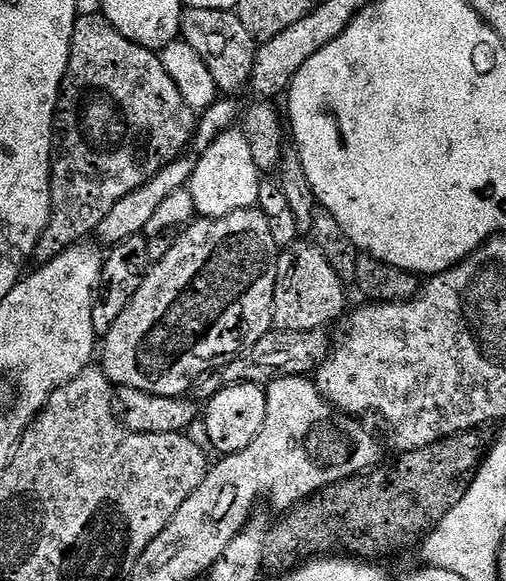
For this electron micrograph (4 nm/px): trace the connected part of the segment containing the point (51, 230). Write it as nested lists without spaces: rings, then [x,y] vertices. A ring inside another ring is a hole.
[[[79,16],[74,24],[70,62],[62,82],[65,95],[59,96],[58,106],[54,109],[76,109],[64,113],[80,115],[54,115],[54,151],[50,162],[51,215],[40,240],[40,253],[46,259],[61,253],[64,247],[89,238],[89,233],[101,226],[115,203],[148,183],[168,163],[182,156],[196,128],[195,114],[186,105],[176,83],[172,83],[168,71],[163,70],[161,56],[155,50],[137,45],[135,41],[117,33],[105,16],[97,16]],[[160,105],[164,111],[164,121],[172,123],[160,123]]]

